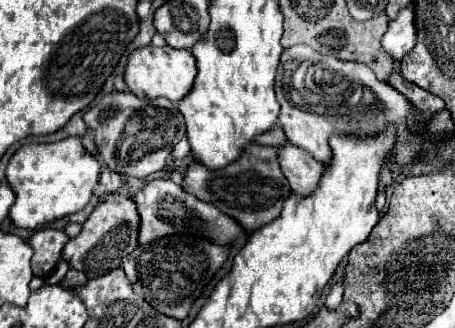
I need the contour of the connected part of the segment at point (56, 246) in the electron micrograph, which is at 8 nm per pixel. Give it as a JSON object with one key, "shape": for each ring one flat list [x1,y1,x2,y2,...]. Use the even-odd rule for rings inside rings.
{"shape":[[40,229,40,231,36,231,36,233,30,237,28,243,30,243,30,247,34,249,34,255,32,255,32,273,34,273,36,277,46,277,46,275,56,267,56,263,60,261,62,249,64,249,64,245,68,243,68,237,66,237,66,233,60,231,60,229]]}

